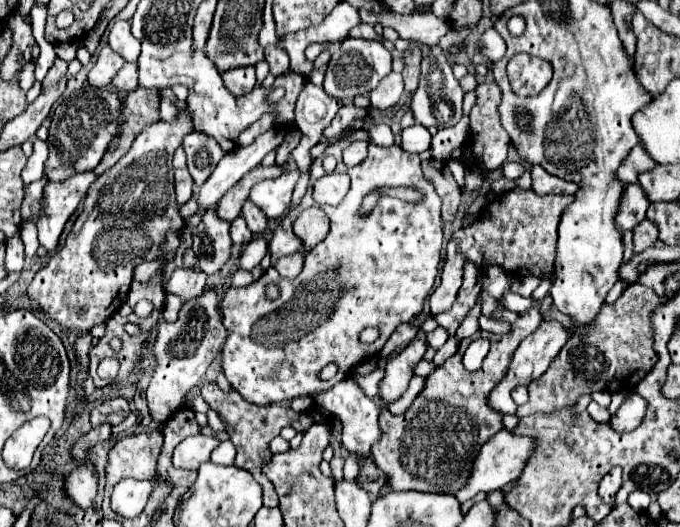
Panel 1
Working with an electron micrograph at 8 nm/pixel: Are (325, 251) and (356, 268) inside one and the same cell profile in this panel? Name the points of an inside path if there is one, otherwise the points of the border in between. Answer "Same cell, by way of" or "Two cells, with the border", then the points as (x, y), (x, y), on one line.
Same cell, by way of (344, 252)

